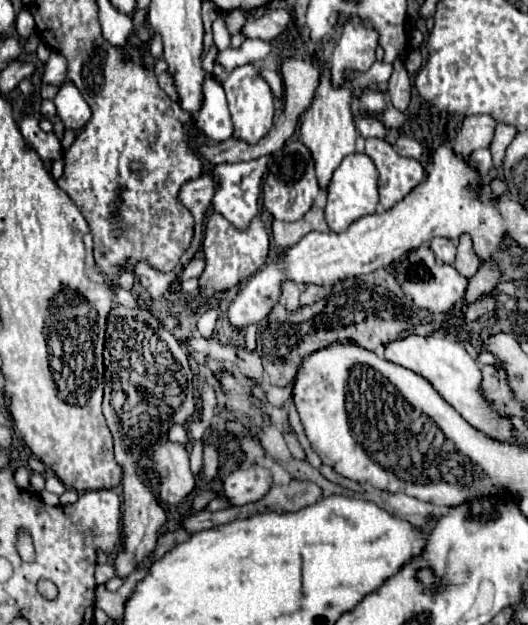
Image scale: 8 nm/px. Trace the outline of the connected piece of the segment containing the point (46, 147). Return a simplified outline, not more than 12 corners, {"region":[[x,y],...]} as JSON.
{"region":[[30,114],[20,120],[20,130],[42,160],[62,158],[60,140],[42,132]]}

